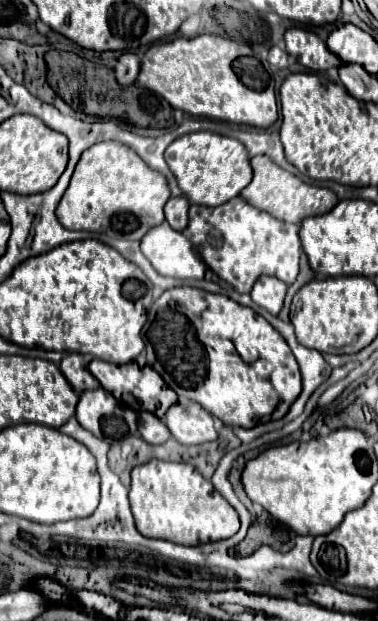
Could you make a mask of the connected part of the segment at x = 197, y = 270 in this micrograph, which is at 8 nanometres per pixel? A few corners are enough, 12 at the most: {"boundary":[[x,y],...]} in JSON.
{"boundary":[[167,221],[141,251],[165,277],[203,279],[205,263]]}

